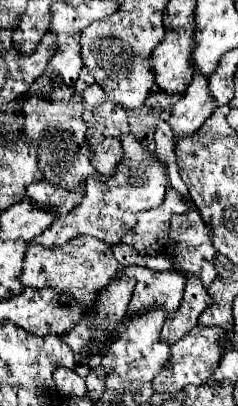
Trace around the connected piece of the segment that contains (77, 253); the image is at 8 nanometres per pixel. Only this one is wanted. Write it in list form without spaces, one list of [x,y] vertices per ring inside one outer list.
[[[75,236],[61,248],[43,248],[37,242],[27,242],[27,252],[25,252],[25,262],[23,262],[23,276],[21,284],[23,286],[33,286],[33,288],[55,288],[61,292],[69,292],[79,304],[85,304],[89,308],[97,296],[97,290],[105,288],[109,280],[121,270],[119,262],[111,254],[109,246],[93,236]]]

